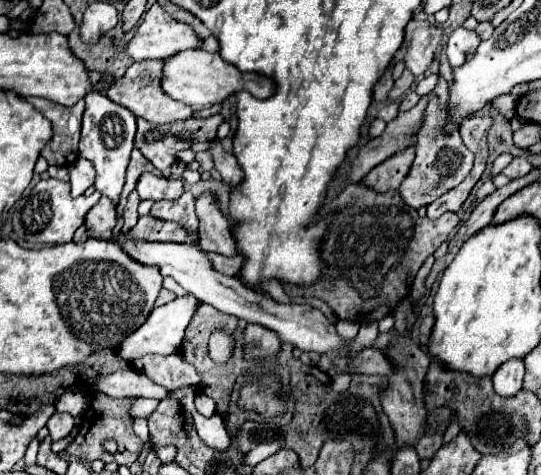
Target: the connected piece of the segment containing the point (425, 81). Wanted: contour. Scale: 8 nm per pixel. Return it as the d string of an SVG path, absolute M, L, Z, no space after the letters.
M432 74L429 77L423 78L417 84L415 89L416 93L421 97L429 94L436 86L438 82L438 75Z

